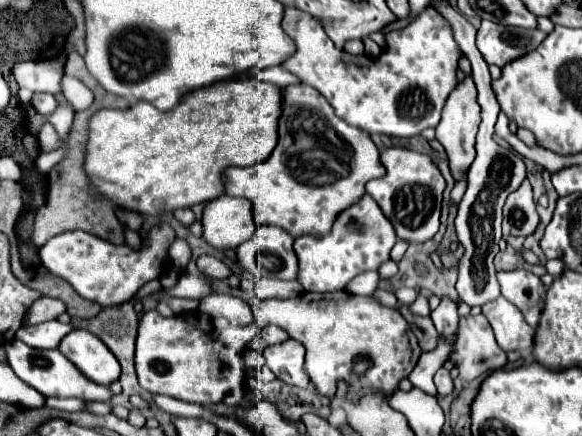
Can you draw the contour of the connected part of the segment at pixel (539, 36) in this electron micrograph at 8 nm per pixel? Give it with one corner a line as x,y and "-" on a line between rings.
482,20
482,26
476,36
476,46
480,48
488,64
496,64
502,68
510,60
532,52
546,38
546,34
538,28
520,32
522,36
516,34
514,26
502,26
490,20

